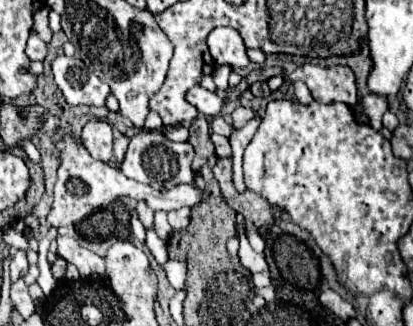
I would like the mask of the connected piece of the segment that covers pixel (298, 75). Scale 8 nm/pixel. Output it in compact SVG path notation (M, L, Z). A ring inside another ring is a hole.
M307 63L291 73L291 81L297 79L307 83L313 99L319 103L343 102L349 107L357 104L355 76L346 65L321 67Z

